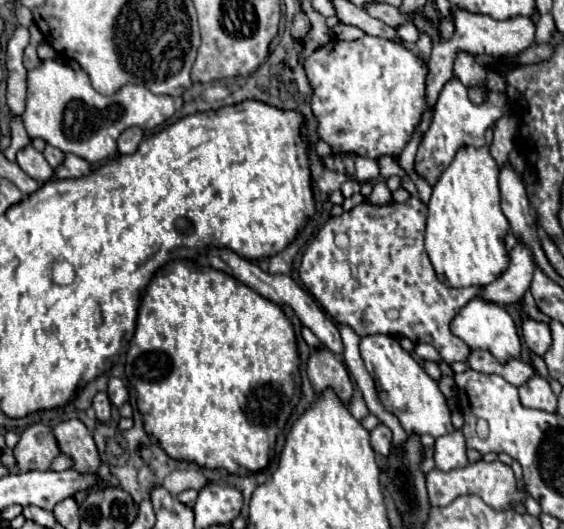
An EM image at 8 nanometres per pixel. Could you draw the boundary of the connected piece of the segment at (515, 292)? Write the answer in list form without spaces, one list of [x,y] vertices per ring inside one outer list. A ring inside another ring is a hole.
[[[518,241],[518,245],[512,251],[508,251],[506,271],[494,283],[484,287],[484,293],[480,295],[480,299],[494,301],[500,305],[518,303],[524,291],[530,287],[534,269],[536,269],[536,263],[530,247]]]

